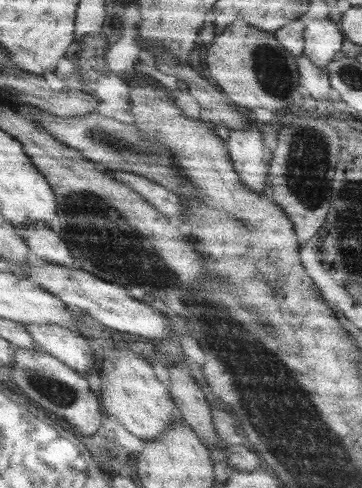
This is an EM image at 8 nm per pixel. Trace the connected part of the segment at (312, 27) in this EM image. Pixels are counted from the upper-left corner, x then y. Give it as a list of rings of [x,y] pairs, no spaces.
[[[305,19],[303,55],[307,56],[317,67],[325,66],[341,55],[340,47],[344,36],[340,31],[337,19]]]

